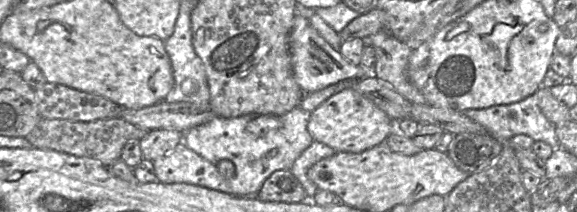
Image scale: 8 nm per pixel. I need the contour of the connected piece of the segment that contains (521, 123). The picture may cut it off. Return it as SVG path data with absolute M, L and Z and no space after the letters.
M534 93L525 99L503 105L494 105L488 108L466 110L468 118L482 125L489 134L500 142L509 142L512 137L524 134L530 136L534 141L544 141L548 143L553 150L558 149L560 143L555 133L555 126L550 123L542 113L538 105L538 95Z

